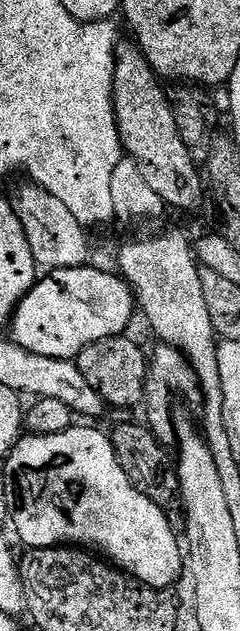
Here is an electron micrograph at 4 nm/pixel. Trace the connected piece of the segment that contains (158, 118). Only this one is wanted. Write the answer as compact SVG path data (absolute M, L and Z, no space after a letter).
M120 42L115 46L115 121L119 131L119 143L122 151L141 170L141 178L149 182L158 196L163 199L164 205L180 208L183 212L191 212L203 204L203 188L205 192L205 180L201 175L201 168L194 158L190 156L184 142L181 140L174 111L168 93L163 88L160 77L155 75L151 64L145 58L145 54L139 49L138 43Z

